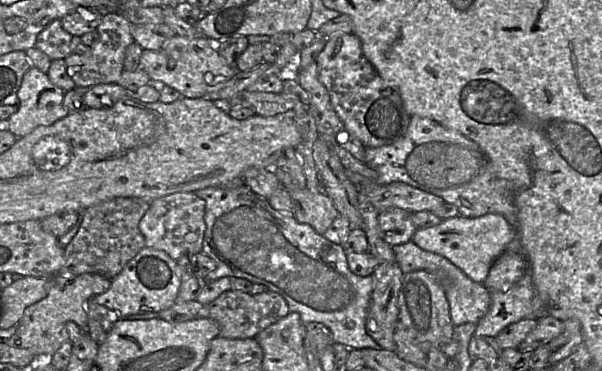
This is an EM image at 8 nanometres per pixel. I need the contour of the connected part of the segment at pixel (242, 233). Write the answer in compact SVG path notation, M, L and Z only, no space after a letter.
M241 184L232 188L222 187L206 187L194 191L194 193L205 201L205 224L204 240L202 252L212 258L216 263L216 268L210 272L205 278L206 281L214 281L221 277L238 277L244 278L252 283L263 284L270 291L279 293L288 303L290 312L297 312L300 315L302 323L305 325L309 322L317 322L326 326L333 338L333 343L339 343L347 346L349 349L374 349L381 347L366 332L366 317L370 307L371 296L373 291L373 277L358 276L354 274L348 267L346 260L346 252L341 245L335 244L327 240L323 235L318 234L311 226L298 222L294 215L287 215L273 209L268 199L254 193L248 186Z

